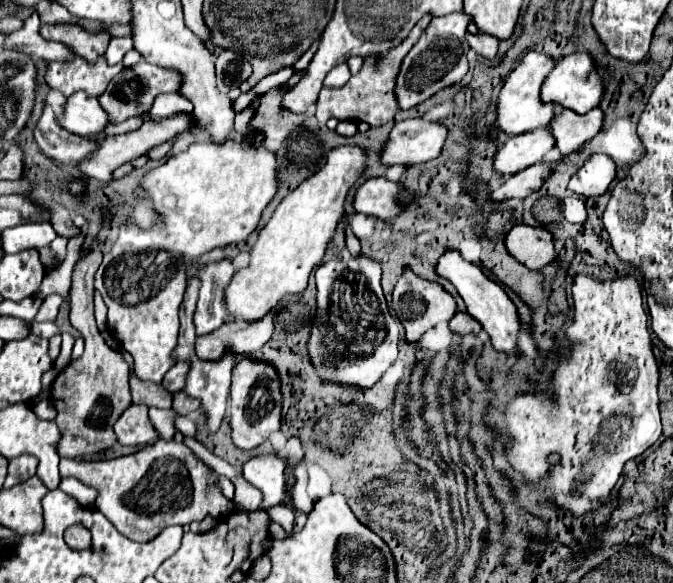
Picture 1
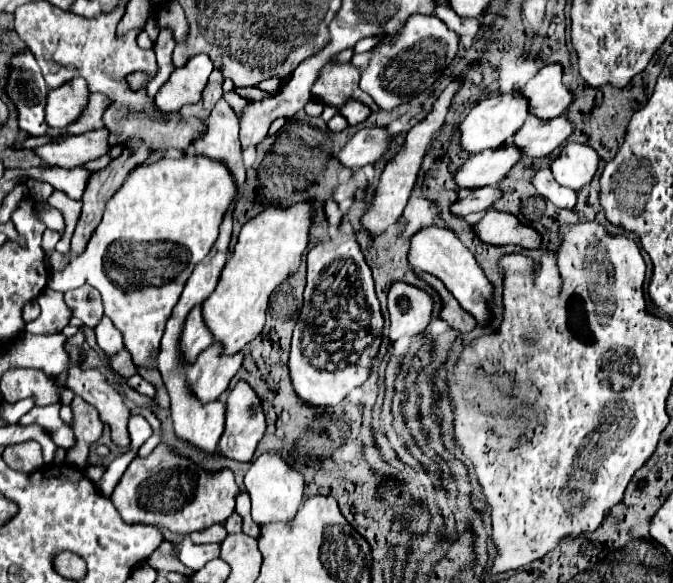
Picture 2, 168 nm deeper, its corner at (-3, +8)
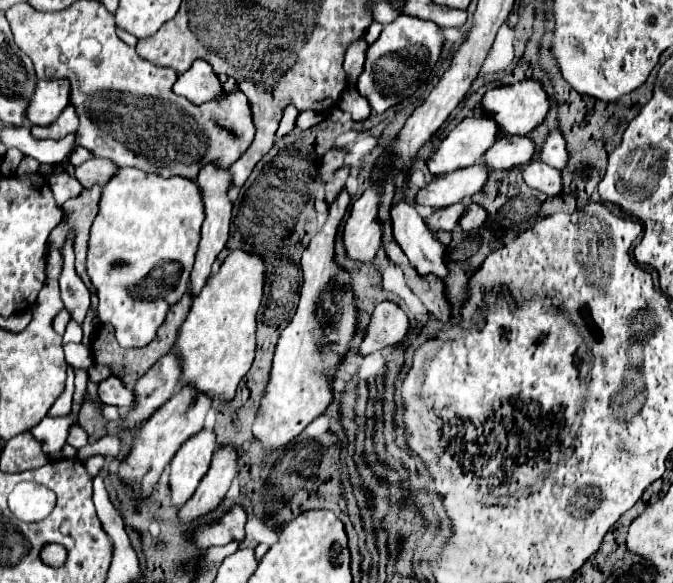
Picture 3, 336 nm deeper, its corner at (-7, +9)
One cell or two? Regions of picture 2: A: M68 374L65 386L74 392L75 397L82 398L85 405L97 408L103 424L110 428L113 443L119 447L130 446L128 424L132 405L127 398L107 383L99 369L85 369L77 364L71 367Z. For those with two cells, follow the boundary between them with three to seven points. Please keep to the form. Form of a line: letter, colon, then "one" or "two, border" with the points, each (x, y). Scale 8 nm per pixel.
A: one

